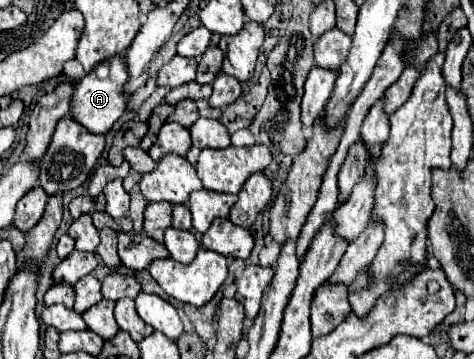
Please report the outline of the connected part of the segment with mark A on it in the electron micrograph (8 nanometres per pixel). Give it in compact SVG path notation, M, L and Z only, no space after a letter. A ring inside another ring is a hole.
M117 55L117 59L109 61L109 75L105 79L99 79L95 75L95 71L87 73L75 85L75 91L73 91L73 97L71 97L71 117L79 125L83 125L87 131L91 131L95 135L99 135L99 133L105 135L125 111L125 105L127 105L127 99L123 97L125 81L127 81L127 75L125 75L125 59L123 59L123 55Z

